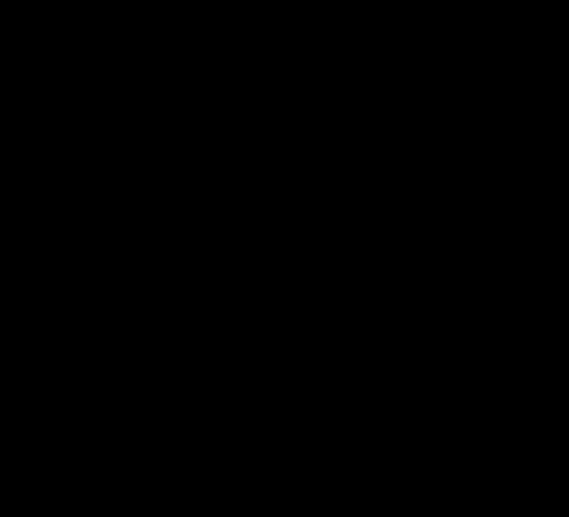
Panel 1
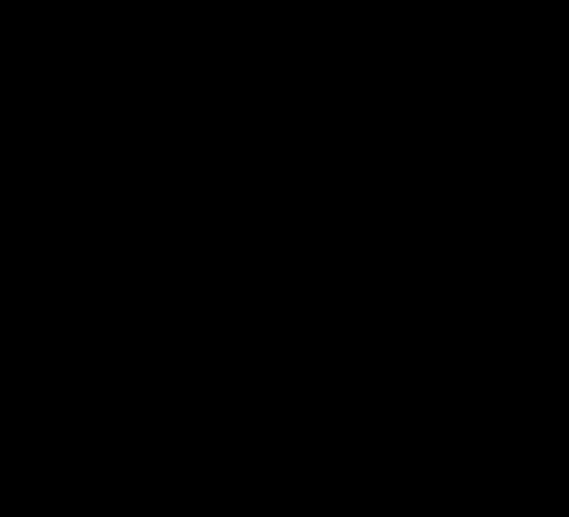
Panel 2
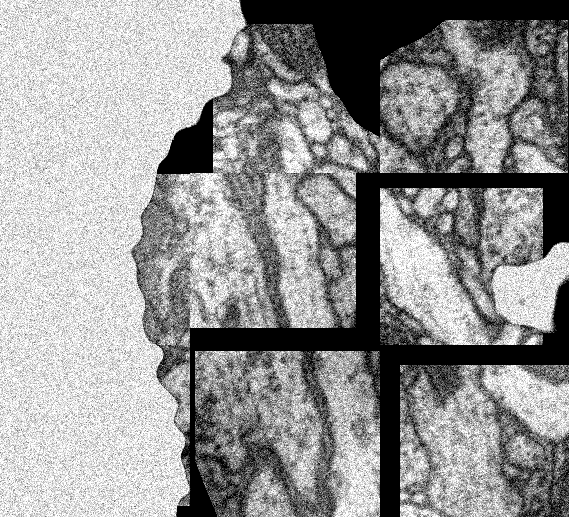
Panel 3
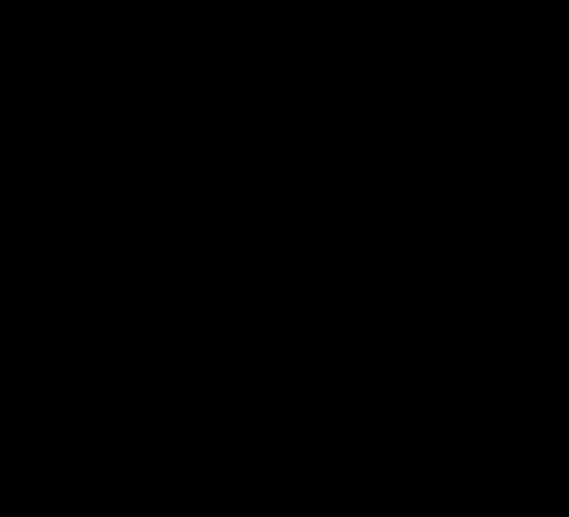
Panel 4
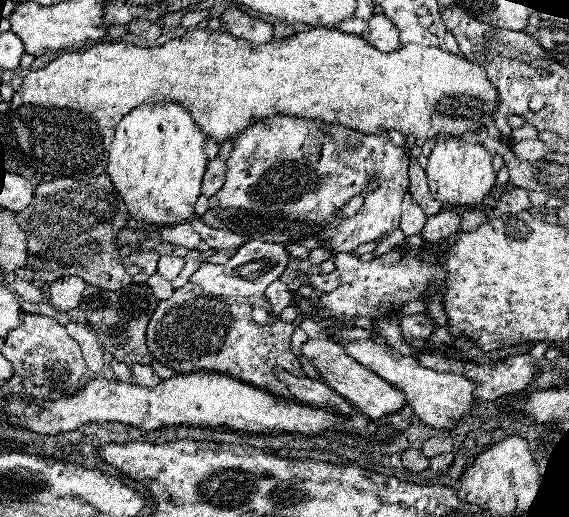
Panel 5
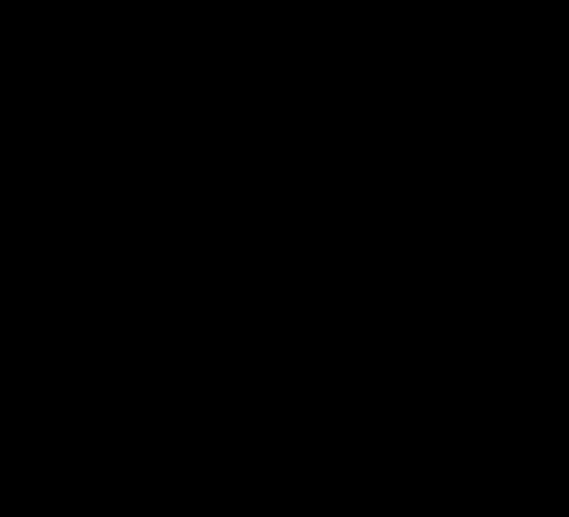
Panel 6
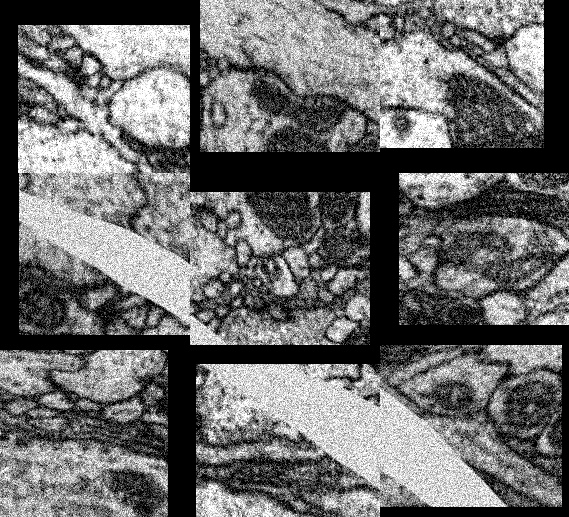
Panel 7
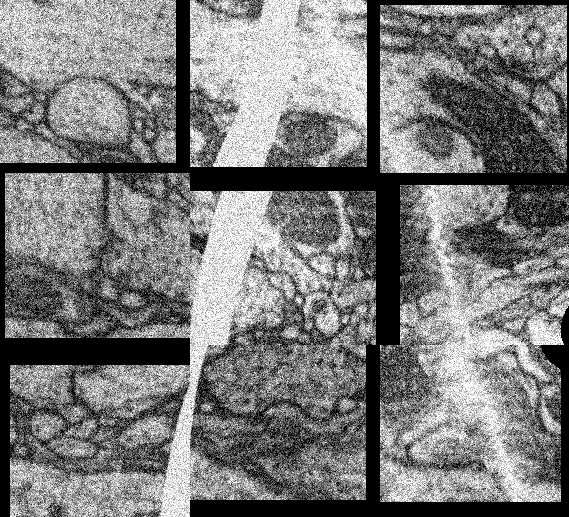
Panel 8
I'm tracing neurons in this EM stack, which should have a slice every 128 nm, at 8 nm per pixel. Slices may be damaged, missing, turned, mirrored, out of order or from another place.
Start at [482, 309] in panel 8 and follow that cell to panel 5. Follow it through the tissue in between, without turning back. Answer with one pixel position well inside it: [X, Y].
[1, 242]

